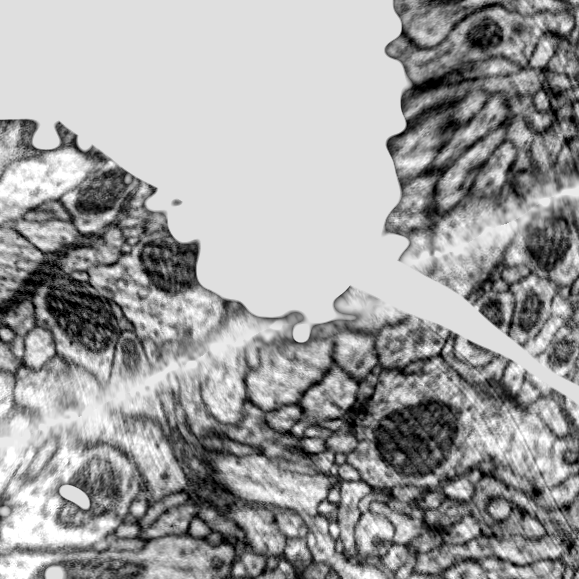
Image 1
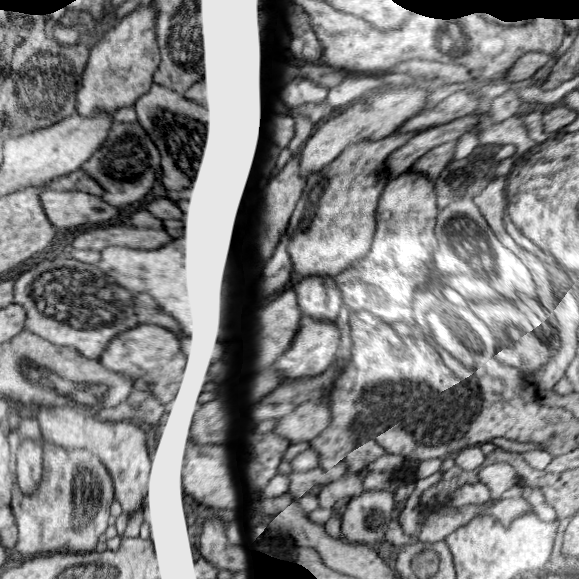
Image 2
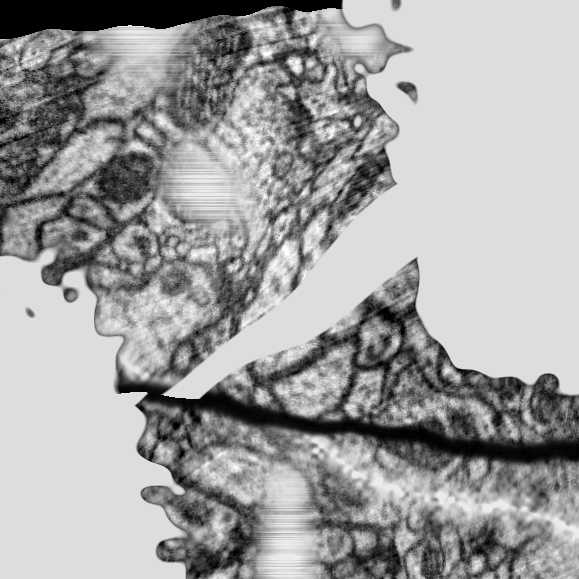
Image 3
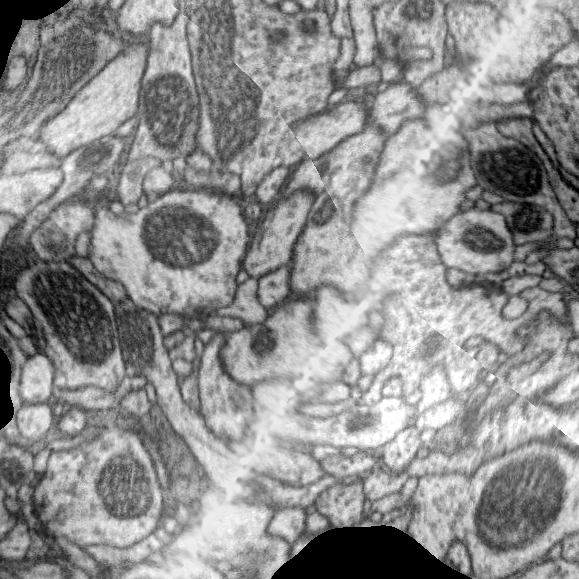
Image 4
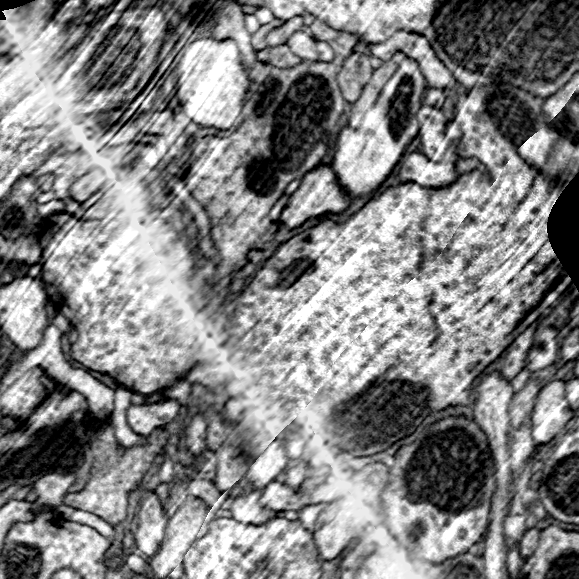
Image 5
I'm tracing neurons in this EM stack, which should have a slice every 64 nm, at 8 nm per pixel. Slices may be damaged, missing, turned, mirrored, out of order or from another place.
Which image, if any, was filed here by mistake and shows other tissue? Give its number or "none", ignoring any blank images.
5

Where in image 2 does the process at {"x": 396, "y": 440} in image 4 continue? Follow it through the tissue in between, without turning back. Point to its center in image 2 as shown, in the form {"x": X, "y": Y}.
{"x": 368, "y": 517}

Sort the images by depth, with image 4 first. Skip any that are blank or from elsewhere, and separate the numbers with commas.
4, 1, 2, 3

